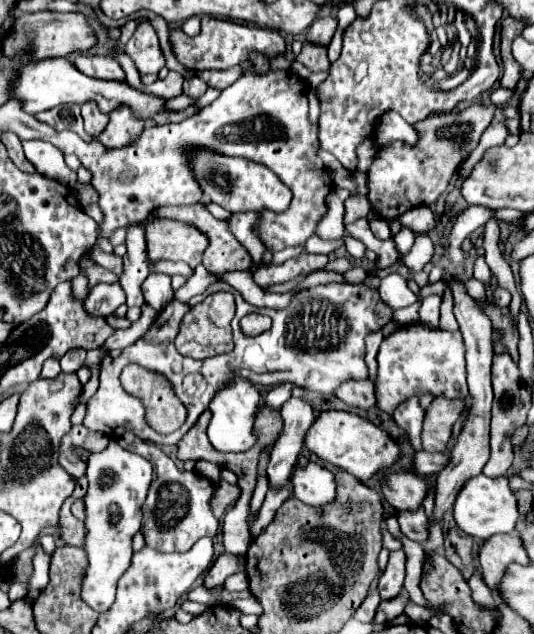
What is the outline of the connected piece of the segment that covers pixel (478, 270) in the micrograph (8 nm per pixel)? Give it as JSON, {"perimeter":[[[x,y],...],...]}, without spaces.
{"perimeter":[[[478,257],[478,259],[474,261],[474,277],[480,279],[482,283],[486,283],[486,281],[490,279],[490,269],[488,269],[484,257]]]}

